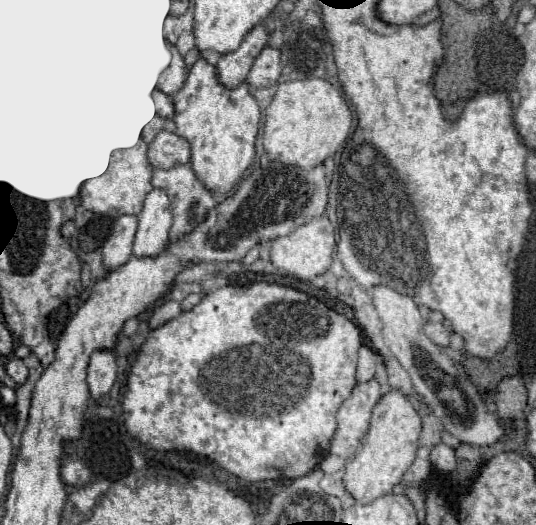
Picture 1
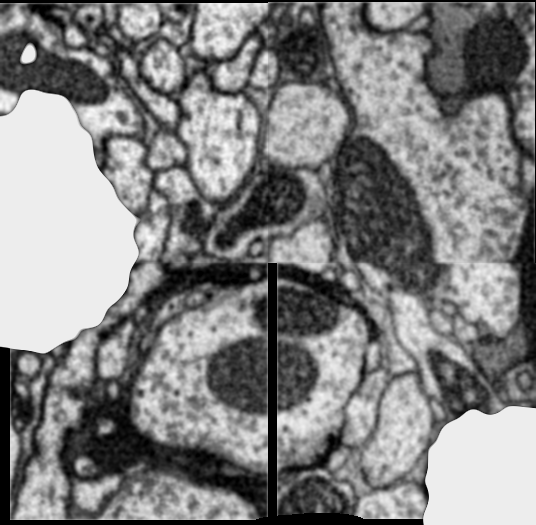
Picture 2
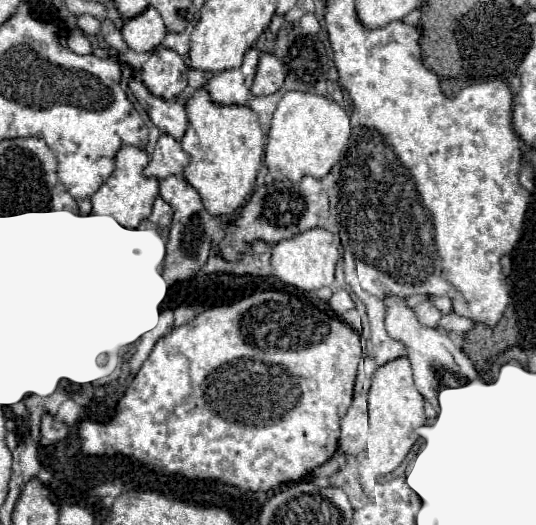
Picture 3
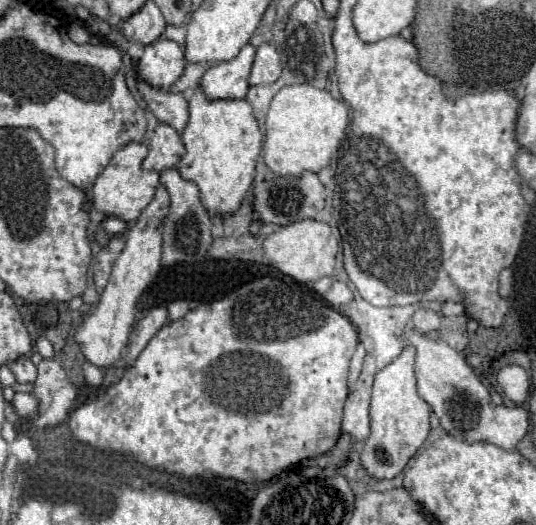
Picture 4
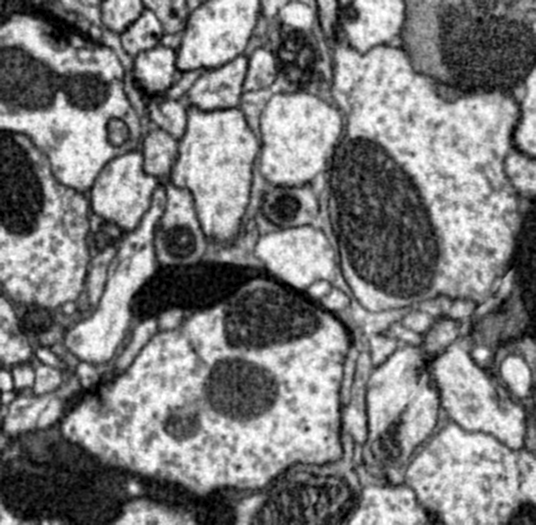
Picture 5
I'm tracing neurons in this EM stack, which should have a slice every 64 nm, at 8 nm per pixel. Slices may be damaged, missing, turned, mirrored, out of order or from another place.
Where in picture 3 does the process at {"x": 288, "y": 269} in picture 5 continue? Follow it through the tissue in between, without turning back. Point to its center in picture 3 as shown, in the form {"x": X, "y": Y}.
{"x": 308, "y": 262}

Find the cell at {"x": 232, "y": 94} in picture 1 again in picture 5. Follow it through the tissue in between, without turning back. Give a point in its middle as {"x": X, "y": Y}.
{"x": 216, "y": 153}

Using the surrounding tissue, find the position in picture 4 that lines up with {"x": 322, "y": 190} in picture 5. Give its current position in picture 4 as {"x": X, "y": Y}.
{"x": 327, "y": 185}

